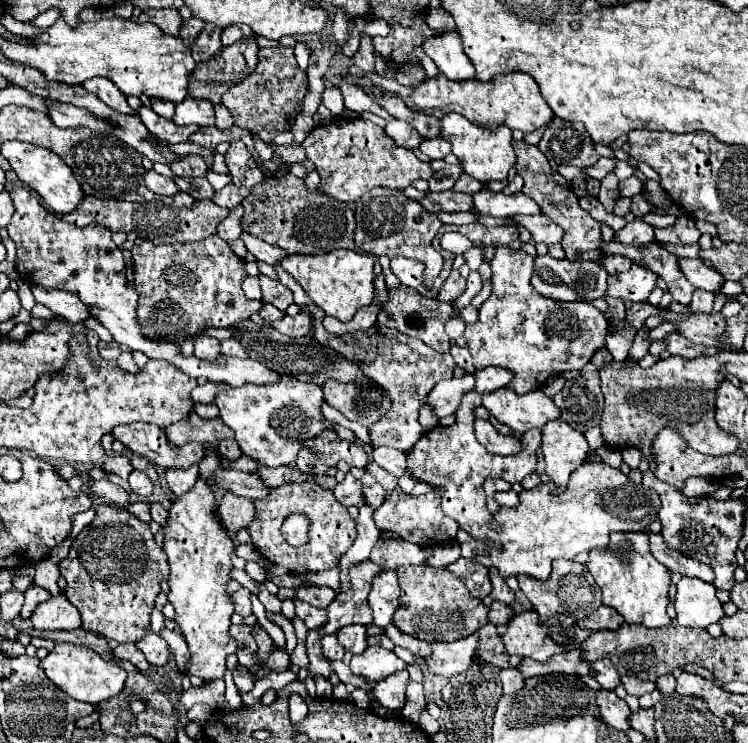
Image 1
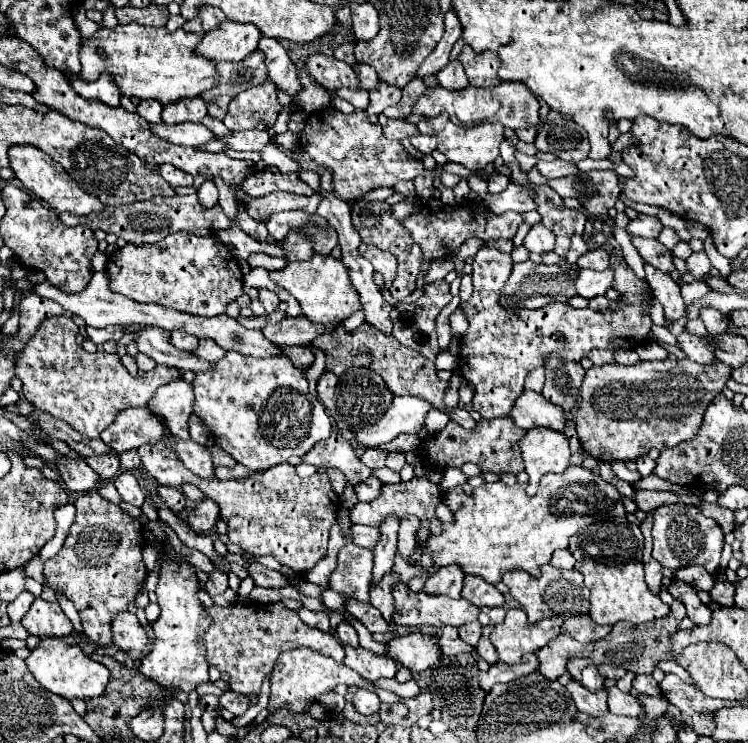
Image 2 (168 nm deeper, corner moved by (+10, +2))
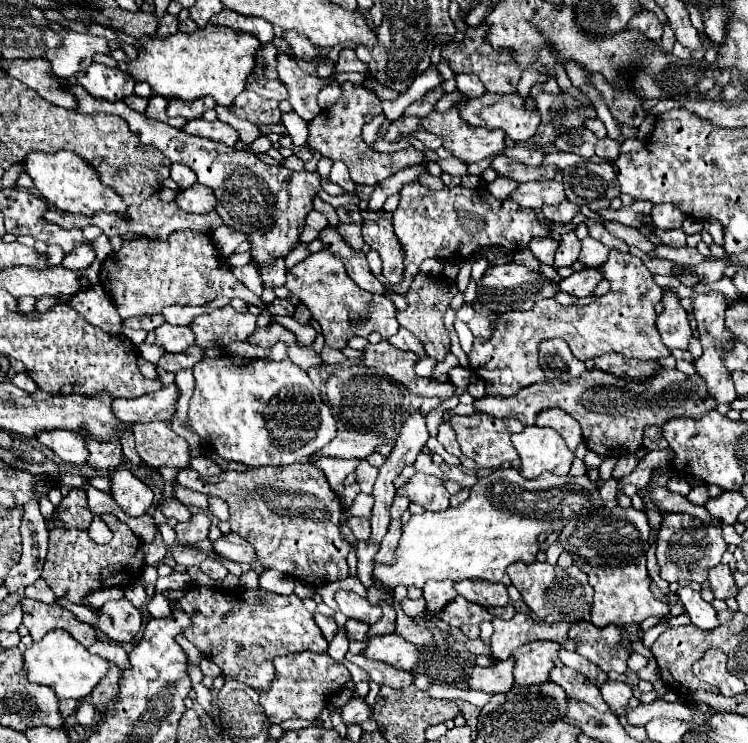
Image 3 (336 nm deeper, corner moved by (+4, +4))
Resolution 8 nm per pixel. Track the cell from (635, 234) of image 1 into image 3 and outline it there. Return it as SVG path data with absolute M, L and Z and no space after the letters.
M656 205L652 209L652 223L658 229L678 229L684 219L686 215L674 205Z

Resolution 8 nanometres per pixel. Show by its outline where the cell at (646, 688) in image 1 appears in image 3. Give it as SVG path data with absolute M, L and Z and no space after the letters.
M578 621L570 625L568 631L570 639L578 641L576 651L586 657L588 661L596 663L602 671L618 671L626 673L626 659L628 653L620 645L620 627L606 625L594 627L590 621Z

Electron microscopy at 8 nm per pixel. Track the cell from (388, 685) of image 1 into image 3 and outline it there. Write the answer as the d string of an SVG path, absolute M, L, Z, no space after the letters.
M352 697L342 709L344 723L362 723L370 717L372 717L372 707L366 703L364 697Z

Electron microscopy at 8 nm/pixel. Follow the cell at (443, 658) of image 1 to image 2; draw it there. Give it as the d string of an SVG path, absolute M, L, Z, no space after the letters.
M410 633L410 635L402 635L396 639L390 639L386 643L386 655L392 657L396 663L400 663L402 667L410 669L410 671L424 671L434 667L440 661L440 651L436 647L436 643L432 641L434 635L420 635L420 633Z

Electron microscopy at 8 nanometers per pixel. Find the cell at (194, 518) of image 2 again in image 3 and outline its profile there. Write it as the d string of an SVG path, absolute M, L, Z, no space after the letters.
M196 513L188 523L178 523L176 535L178 535L178 543L196 543L208 537L208 529L210 529L210 519L206 513Z

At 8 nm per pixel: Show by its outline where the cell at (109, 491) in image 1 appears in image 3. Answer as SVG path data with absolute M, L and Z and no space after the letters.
M64 429L38 433L38 443L52 449L62 461L72 465L86 465L86 445L78 433L70 433Z

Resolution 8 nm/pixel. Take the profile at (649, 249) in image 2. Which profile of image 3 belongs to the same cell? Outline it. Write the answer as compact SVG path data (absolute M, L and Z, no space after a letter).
M606 221L604 225L606 225L606 229L608 229L612 235L620 237L620 239L626 241L628 245L634 245L634 247L638 247L640 251L644 251L646 255L656 257L656 253L654 253L654 251L656 251L656 245L654 245L652 241L648 241L648 237L642 235L638 229L628 227L628 225L622 225L622 223L614 223L614 221Z

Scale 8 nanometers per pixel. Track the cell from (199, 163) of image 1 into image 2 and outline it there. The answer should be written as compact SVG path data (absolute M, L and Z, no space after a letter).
M162 165L162 167L160 167L160 173L162 173L162 177L164 177L172 187L178 187L178 185L190 187L192 181L194 181L192 175L184 173L184 171L180 171L180 169L172 167L172 165Z

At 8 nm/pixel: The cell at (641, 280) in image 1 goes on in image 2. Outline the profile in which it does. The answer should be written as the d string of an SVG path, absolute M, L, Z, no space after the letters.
M578 269L576 293L586 299L604 295L608 289L612 289L612 279L614 279L614 273L610 269L602 271L602 273L590 271L590 269Z

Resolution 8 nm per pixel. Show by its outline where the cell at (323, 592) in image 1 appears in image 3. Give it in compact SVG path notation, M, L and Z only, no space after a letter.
M230 533L230 535L224 535L222 539L218 539L216 543L212 543L216 553L220 553L224 559L228 561L236 561L236 563L246 563L250 565L252 571L256 571L258 575L266 571L266 567L258 561L258 555L254 553L254 547L244 541L242 537L238 537L236 533Z

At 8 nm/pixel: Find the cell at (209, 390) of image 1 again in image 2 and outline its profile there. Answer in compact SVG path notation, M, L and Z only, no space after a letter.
M178 379L162 385L156 395L148 401L148 409L156 415L168 429L170 435L178 439L190 439L188 419L192 411L192 385Z

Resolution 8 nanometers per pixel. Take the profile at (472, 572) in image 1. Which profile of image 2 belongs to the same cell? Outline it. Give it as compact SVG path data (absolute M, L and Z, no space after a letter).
M442 567L436 575L426 581L422 591L426 595L448 595L452 599L460 599L462 581L464 573L460 571L460 567Z

